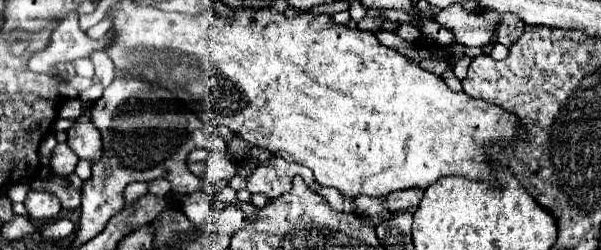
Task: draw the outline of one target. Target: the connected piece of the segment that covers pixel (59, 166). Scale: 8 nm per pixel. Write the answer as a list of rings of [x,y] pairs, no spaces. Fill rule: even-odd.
[[[66,142],[56,144],[56,148],[52,152],[52,158],[50,158],[52,170],[60,176],[68,176],[68,174],[74,172],[76,164],[78,164],[78,156],[70,150],[70,146]]]

